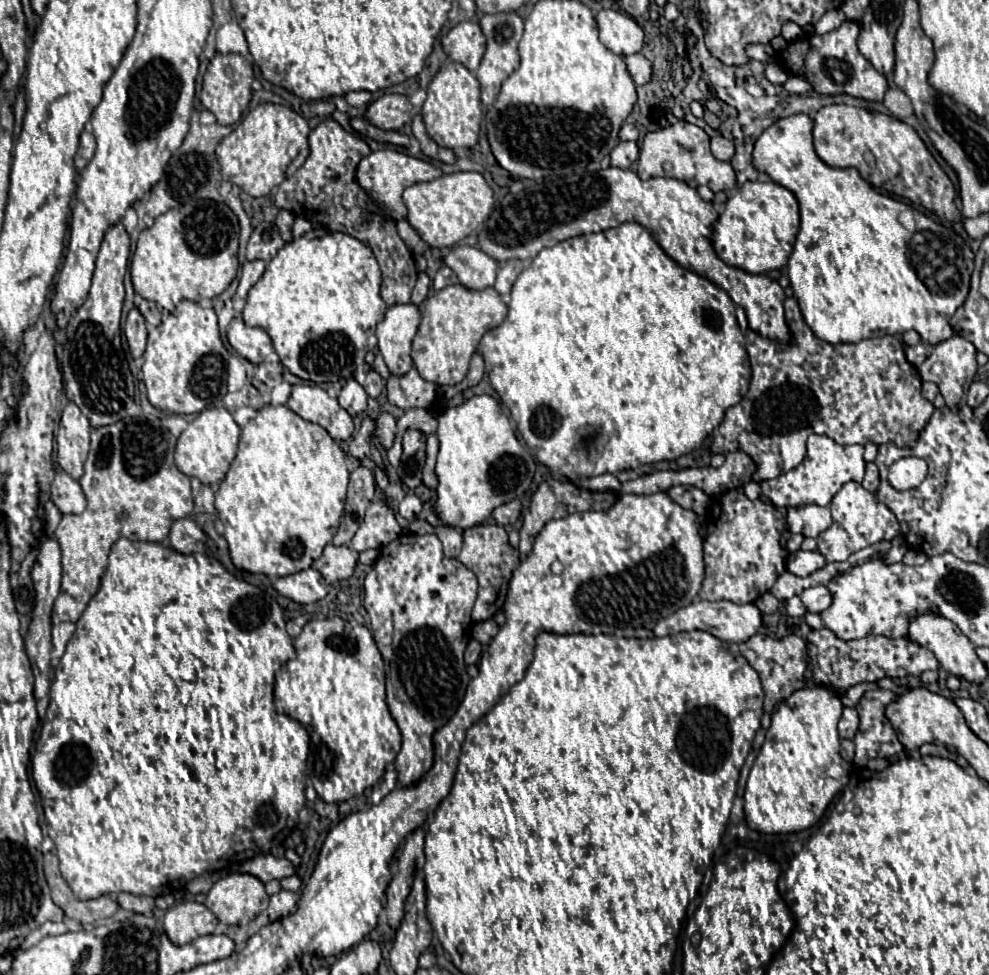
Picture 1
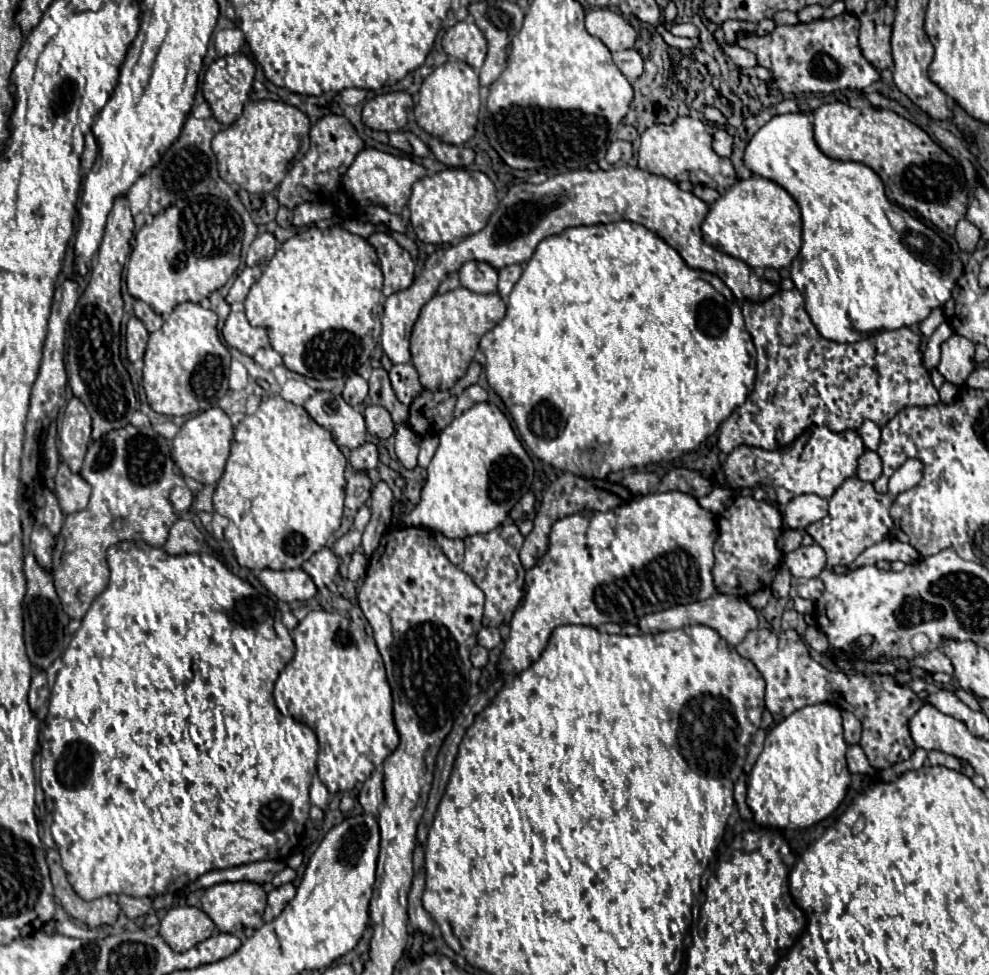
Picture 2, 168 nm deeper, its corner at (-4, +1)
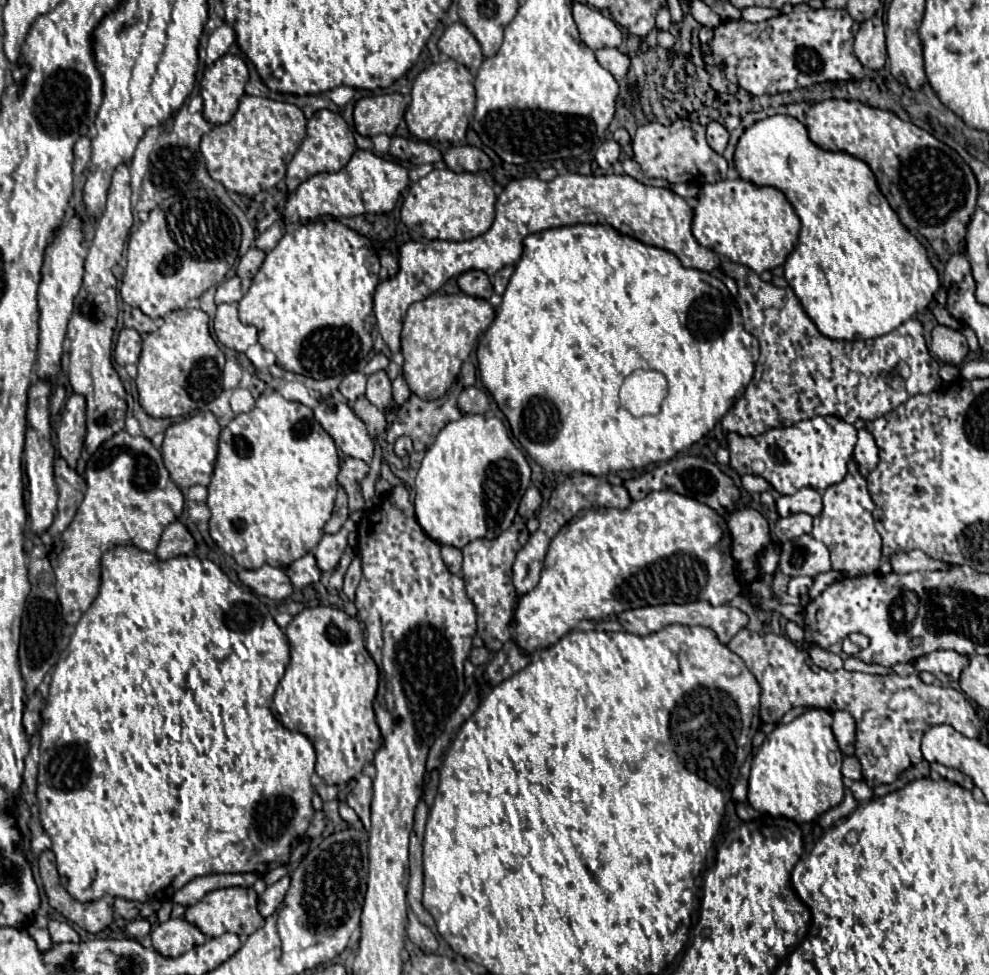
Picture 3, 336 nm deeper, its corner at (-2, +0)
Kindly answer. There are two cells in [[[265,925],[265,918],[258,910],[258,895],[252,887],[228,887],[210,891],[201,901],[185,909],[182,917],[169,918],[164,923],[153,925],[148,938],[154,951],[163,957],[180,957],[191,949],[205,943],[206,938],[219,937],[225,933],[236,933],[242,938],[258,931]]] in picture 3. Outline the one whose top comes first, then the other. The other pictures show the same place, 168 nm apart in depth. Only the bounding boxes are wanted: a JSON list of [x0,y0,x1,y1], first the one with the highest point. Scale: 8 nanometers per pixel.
[[182,887,265,938],[148,917,206,957]]

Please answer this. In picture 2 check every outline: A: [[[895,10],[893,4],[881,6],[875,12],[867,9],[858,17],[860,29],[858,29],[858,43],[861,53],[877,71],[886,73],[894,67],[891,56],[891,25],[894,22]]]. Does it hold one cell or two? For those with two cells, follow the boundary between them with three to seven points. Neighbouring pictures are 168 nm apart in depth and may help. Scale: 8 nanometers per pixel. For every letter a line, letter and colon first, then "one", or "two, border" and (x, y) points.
A: one

